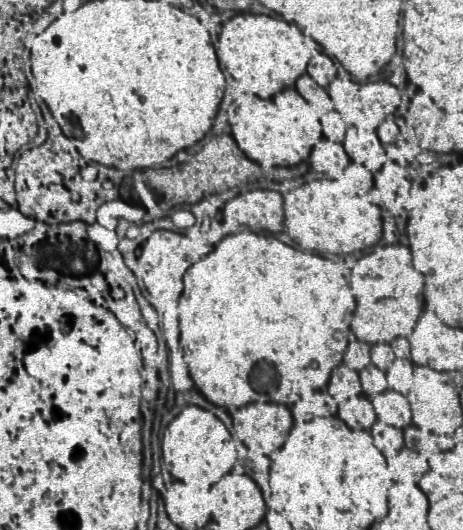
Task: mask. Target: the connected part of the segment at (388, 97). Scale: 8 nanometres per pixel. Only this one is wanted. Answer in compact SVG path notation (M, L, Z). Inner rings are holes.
M336 78L330 86L328 92L338 108L338 112L342 114L344 122L348 126L356 126L356 128L370 128L374 130L384 118L388 118L390 114L396 112L396 108L400 106L400 92L396 86L392 86L386 80L376 80L376 82L364 82L358 84L354 80L346 80L346 78Z

